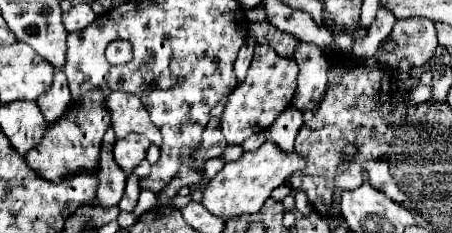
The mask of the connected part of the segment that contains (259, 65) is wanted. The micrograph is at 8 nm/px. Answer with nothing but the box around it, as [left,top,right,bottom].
[221,44,297,145]

